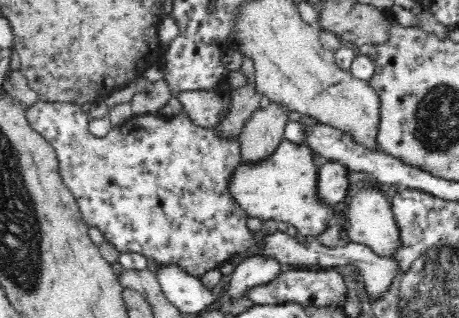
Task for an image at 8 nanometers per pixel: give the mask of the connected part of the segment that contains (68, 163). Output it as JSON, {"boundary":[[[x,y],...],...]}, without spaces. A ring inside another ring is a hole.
{"boundary":[[[38,100],[26,107],[26,117],[30,126],[55,148],[60,174],[77,199],[86,224],[97,227],[105,241],[120,253],[139,253],[158,263],[178,264],[198,279],[210,271],[220,270],[226,263],[234,263],[236,259],[256,256],[273,259],[280,265],[315,265],[321,268],[355,265],[362,273],[362,292],[374,298],[390,287],[392,277],[398,271],[393,259],[376,254],[363,243],[347,242],[329,248],[313,236],[307,236],[304,243],[299,243],[287,227],[281,227],[273,234],[248,228],[249,216],[230,192],[235,172],[242,165],[236,138],[218,138],[211,128],[194,125],[182,111],[172,117],[132,115],[104,137],[95,137],[91,133],[88,129],[91,117],[77,103]]]}

